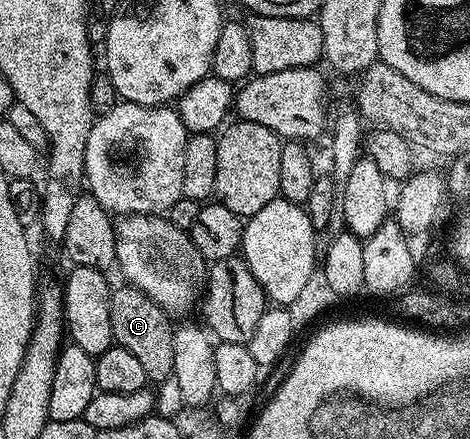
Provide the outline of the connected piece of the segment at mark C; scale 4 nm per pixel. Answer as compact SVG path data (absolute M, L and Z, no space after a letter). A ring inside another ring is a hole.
M123 283L122 288L115 287L110 294L110 313L112 314L112 334L115 345L129 350L140 361L147 381L169 381L174 375L176 346L171 317L159 304L152 302L144 290ZM171 323L171 324L170 324Z

